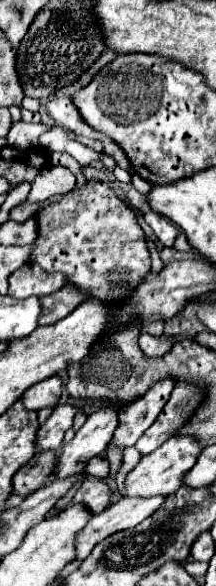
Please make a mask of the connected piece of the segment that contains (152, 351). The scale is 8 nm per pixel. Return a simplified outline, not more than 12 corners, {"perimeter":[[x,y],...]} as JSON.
{"perimeter":[[143,333],[139,347],[147,357],[161,357],[171,349],[171,339]]}

